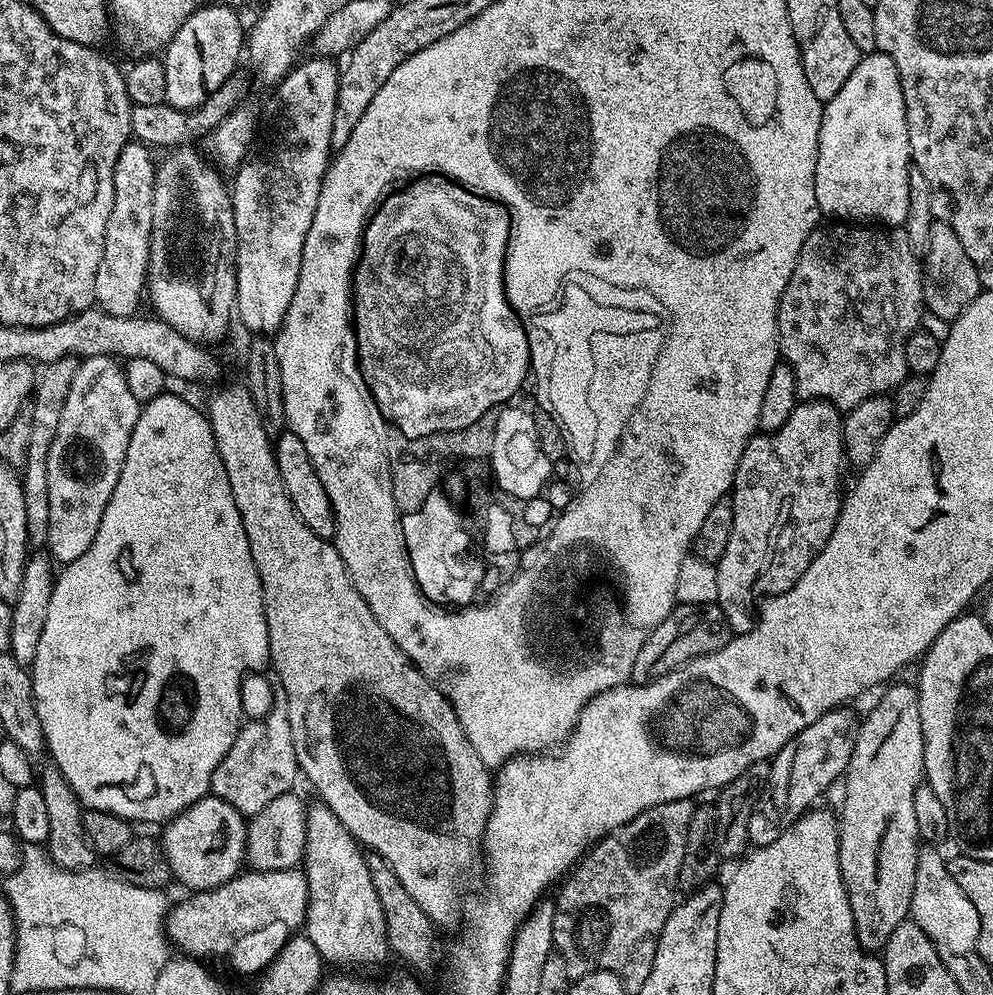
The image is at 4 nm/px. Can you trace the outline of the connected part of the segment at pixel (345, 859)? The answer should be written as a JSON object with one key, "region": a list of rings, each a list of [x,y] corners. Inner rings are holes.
{"region":[[[322,802],[313,803],[308,810],[302,871],[308,879],[306,935],[318,946],[318,954],[325,962],[380,964],[390,956],[386,914],[382,914],[382,901],[370,879],[367,855]]]}

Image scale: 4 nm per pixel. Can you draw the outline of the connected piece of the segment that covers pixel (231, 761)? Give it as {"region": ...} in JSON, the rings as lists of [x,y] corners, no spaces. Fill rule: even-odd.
{"region":[[[269,675],[268,684],[277,704],[268,712],[265,720],[249,719],[240,729],[230,748],[230,754],[222,758],[218,770],[214,770],[211,795],[230,802],[240,812],[255,814],[261,812],[278,794],[286,794],[297,787],[298,765],[294,754],[294,738],[290,730],[288,704],[283,700],[282,682]]]}

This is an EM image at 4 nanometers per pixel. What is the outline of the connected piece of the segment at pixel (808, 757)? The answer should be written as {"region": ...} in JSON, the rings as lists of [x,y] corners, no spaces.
{"region":[[[848,710],[824,712],[818,722],[810,722],[806,730],[790,738],[790,742],[772,757],[768,783],[756,801],[756,809],[750,814],[748,842],[753,849],[770,846],[774,838],[809,811],[815,805],[812,803],[847,772],[850,754],[856,745],[858,724],[855,719],[852,721],[850,713],[844,711]]]}

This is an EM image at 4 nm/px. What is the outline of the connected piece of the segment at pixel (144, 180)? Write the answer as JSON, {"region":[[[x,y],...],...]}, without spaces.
{"region":[[[129,142],[118,154],[118,162],[114,166],[114,206],[110,210],[110,218],[106,222],[106,238],[104,239],[104,249],[102,250],[102,262],[98,262],[98,275],[94,278],[94,304],[102,312],[109,312],[111,316],[129,316],[138,304],[140,298],[140,291],[145,291],[146,279],[149,277],[150,259],[152,255],[152,230],[157,223],[154,218],[154,186],[156,185],[156,169],[158,167],[157,161],[152,161],[153,149],[144,143]]]}

